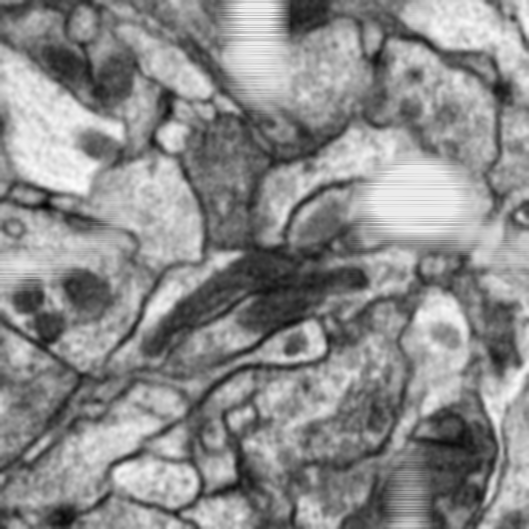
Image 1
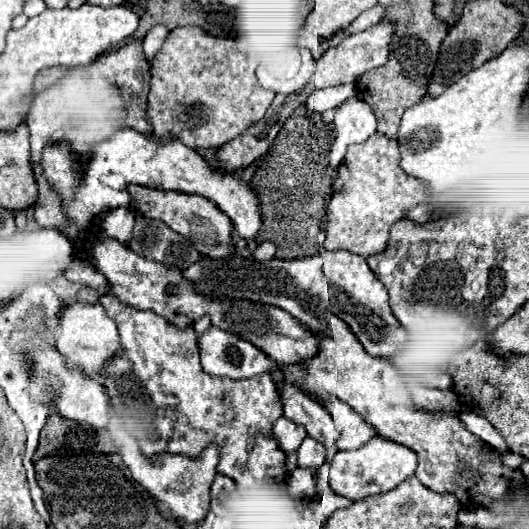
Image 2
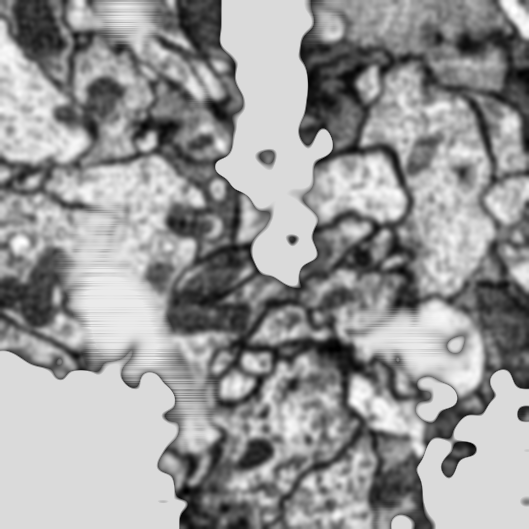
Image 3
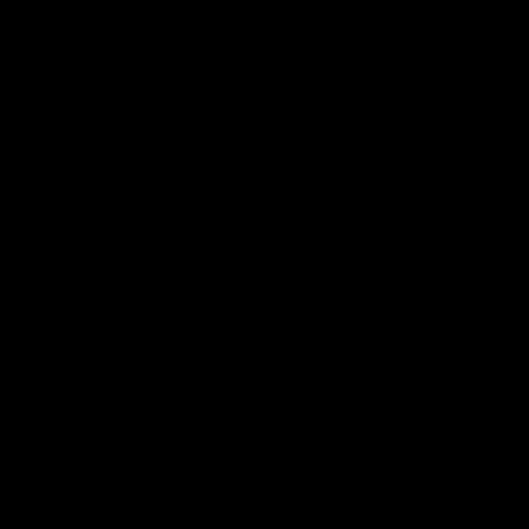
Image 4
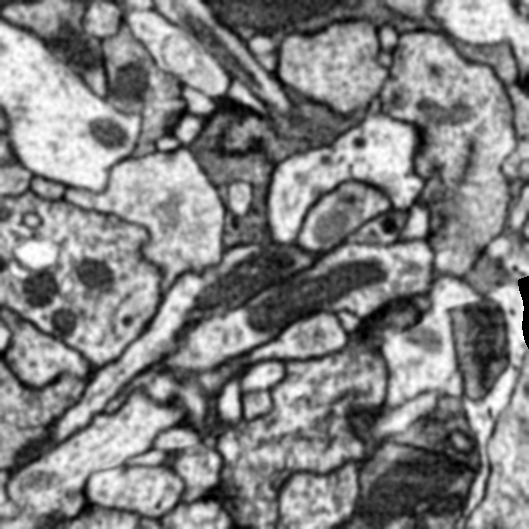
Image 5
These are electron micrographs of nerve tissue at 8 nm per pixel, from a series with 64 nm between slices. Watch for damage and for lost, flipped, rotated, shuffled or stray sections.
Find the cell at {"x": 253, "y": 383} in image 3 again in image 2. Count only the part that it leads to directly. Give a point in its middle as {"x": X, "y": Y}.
{"x": 290, "y": 436}

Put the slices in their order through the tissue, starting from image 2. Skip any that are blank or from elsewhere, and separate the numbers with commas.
2, 1, 5, 3

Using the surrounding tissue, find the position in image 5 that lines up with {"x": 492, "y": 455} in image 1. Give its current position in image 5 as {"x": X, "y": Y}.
{"x": 475, "y": 462}

